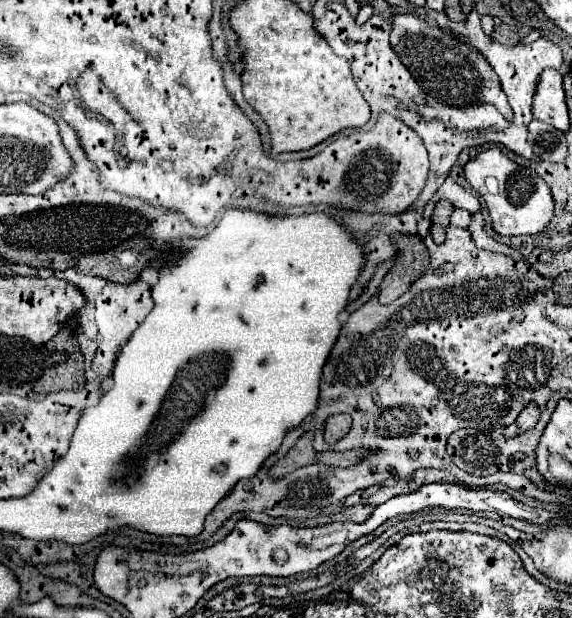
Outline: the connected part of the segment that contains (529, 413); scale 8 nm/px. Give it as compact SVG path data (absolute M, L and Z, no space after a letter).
M530 403L530 405L526 405L526 407L522 409L522 413L518 415L518 419L516 419L512 425L504 427L504 433L502 433L502 435L504 435L504 437L514 437L514 435L518 435L518 433L524 433L524 431L528 431L528 429L532 429L532 427L536 425L538 417L540 417L538 405L536 405L536 403Z

